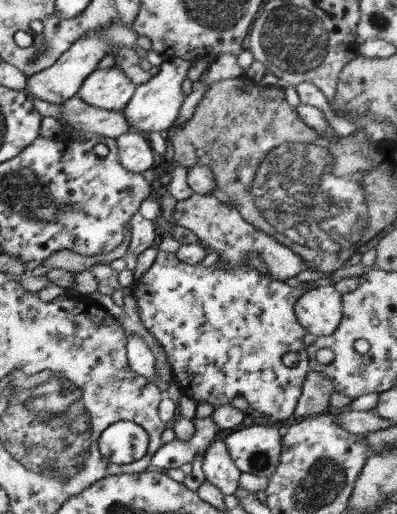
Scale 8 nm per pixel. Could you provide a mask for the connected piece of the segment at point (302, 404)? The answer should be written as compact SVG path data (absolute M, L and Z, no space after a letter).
M309 370L303 379L301 394L295 403L292 419L312 417L329 411L329 396L333 392L331 379L326 374Z

